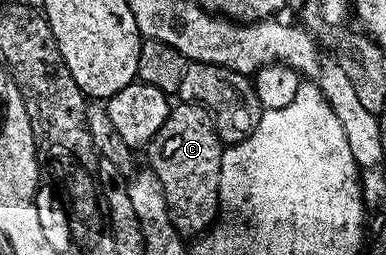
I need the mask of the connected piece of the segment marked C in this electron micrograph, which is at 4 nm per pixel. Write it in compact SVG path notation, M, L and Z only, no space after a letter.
M179 102L172 107L161 130L146 145L149 170L159 179L165 202L169 206L169 218L184 238L199 238L216 223L219 214L219 183L221 182L221 158L224 143L220 140L211 113L202 104Z

